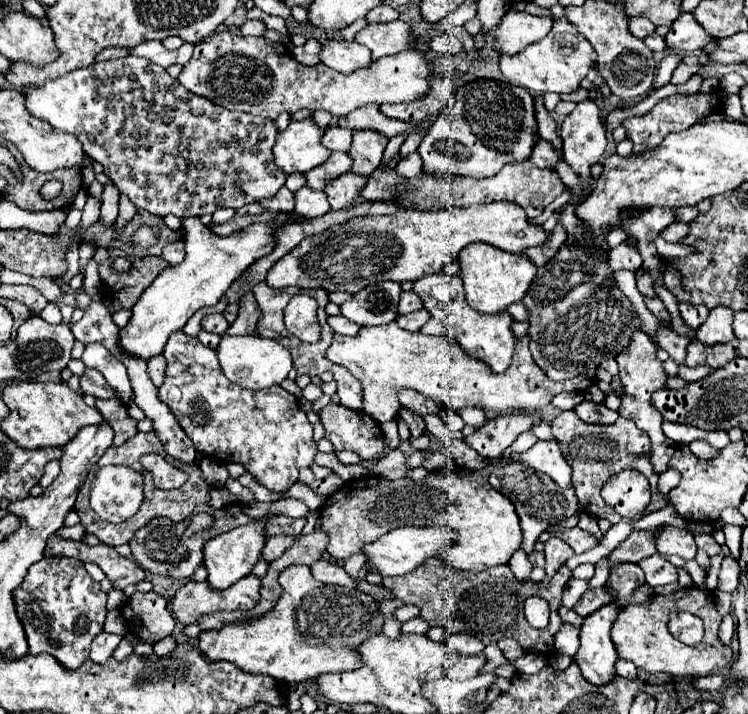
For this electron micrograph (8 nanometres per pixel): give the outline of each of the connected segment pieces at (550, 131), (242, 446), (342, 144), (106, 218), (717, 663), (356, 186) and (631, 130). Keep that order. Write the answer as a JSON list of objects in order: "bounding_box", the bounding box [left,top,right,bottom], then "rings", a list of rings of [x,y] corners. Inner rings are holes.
[{"bounding_box":[536,94,562,150],"rings":[[[542,94],[536,96],[536,120],[538,120],[540,138],[552,142],[552,146],[554,146],[556,150],[562,150],[562,140],[560,140],[560,136],[558,136],[558,132],[556,132],[556,122],[554,122],[554,118],[550,116],[550,112],[546,110],[546,106],[544,106],[544,96],[542,96]]]},{"bounding_box":[158,332,318,494],"rings":[[[174,332],[174,334],[170,336],[170,340],[167,341],[163,352],[163,355],[167,360],[167,368],[166,380],[164,380],[164,384],[160,386],[160,390],[158,390],[160,400],[162,400],[164,404],[168,404],[170,412],[176,416],[176,420],[178,420],[180,426],[184,428],[186,436],[194,442],[194,446],[196,446],[198,452],[202,452],[202,454],[206,454],[206,456],[212,456],[214,460],[218,460],[218,462],[222,462],[222,464],[226,464],[226,462],[238,462],[238,464],[242,464],[242,466],[244,466],[244,468],[246,468],[246,470],[248,470],[248,472],[250,472],[250,474],[252,474],[262,486],[266,486],[268,490],[272,490],[272,492],[280,492],[280,494],[286,492],[286,490],[298,480],[298,472],[300,472],[300,468],[310,466],[310,464],[314,462],[316,452],[318,452],[318,446],[316,446],[316,442],[314,442],[314,438],[312,438],[312,424],[308,422],[304,410],[300,410],[300,404],[296,402],[296,396],[292,396],[290,392],[286,392],[282,386],[272,386],[272,388],[264,388],[264,390],[260,390],[260,392],[252,392],[252,390],[240,388],[238,384],[232,384],[232,382],[220,372],[220,364],[218,364],[216,350],[206,348],[204,344],[200,344],[202,348],[198,350],[198,348],[196,348],[196,342],[198,342],[198,340],[194,340],[192,336],[184,334],[184,332]]]},{"bounding_box":[322,126,352,152],"rings":[[[328,126],[324,136],[322,136],[322,144],[328,150],[340,150],[340,152],[348,152],[350,144],[352,144],[352,130],[346,128],[338,128],[338,126]]]},{"bounding_box":[98,182,120,226],"rings":[[[112,182],[108,186],[104,186],[98,224],[102,224],[102,226],[112,226],[114,224],[114,220],[118,216],[118,196],[120,196],[120,192]]]},{"bounding_box":[612,586,732,678],"rings":[[[696,586],[696,588],[682,590],[672,596],[654,594],[644,604],[630,604],[630,606],[622,608],[618,614],[618,620],[612,626],[612,642],[614,642],[620,658],[634,662],[636,666],[644,668],[650,674],[666,672],[674,678],[700,678],[700,676],[708,676],[708,674],[714,674],[716,670],[724,668],[732,658],[732,648],[724,646],[718,638],[720,622],[722,622],[722,618],[716,610],[714,598],[710,598],[710,594],[706,590]],[[670,608],[696,614],[704,620],[704,640],[700,644],[686,646],[668,632],[668,616],[672,612]]]},{"bounding_box":[324,172,368,210],"rings":[[[346,172],[346,174],[338,176],[336,180],[332,180],[324,190],[328,194],[330,208],[342,210],[342,208],[354,204],[366,182],[368,182],[368,178],[364,178],[360,174],[352,174],[352,172]]]},{"bounding_box":[622,94,720,154],"rings":[[[676,94],[670,96],[666,100],[660,100],[654,110],[650,110],[644,116],[638,118],[626,118],[622,122],[622,126],[628,132],[628,138],[634,142],[634,154],[644,154],[652,148],[656,148],[664,136],[668,136],[668,132],[682,132],[686,128],[690,128],[694,122],[702,122],[712,114],[712,106],[714,110],[720,108],[720,100],[714,98],[714,94]]]}]

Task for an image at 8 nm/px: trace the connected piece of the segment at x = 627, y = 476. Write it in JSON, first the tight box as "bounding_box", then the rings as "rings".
{"bounding_box":[602,470,650,518],"rings":[[[624,470],[614,474],[602,488],[602,498],[620,516],[634,518],[646,510],[650,504],[650,484],[646,476],[636,470]]]}

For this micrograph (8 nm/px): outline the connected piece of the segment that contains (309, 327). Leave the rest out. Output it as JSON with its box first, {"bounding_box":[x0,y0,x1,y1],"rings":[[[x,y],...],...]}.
{"bounding_box":[284,294,320,342],"rings":[[[296,294],[284,310],[284,324],[288,332],[298,336],[302,342],[316,342],[320,338],[318,304],[304,294]]]}

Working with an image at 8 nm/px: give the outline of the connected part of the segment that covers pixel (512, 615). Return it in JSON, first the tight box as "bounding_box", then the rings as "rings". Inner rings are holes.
{"bounding_box":[424,558,572,654],"rings":[[[430,558],[428,562],[424,562],[428,566],[428,572],[438,572],[436,576],[432,576],[432,584],[430,584],[430,594],[432,596],[440,596],[446,600],[440,600],[440,608],[446,606],[446,610],[440,612],[452,612],[452,622],[454,626],[448,626],[446,632],[452,634],[470,634],[476,636],[482,642],[498,642],[504,636],[510,636],[514,640],[520,642],[520,646],[526,652],[534,652],[534,654],[552,654],[554,652],[554,634],[560,630],[562,620],[556,620],[558,614],[558,606],[562,606],[562,588],[566,586],[566,582],[570,580],[572,572],[562,566],[556,576],[552,576],[550,586],[542,588],[536,582],[518,582],[514,578],[514,574],[510,572],[508,566],[496,566],[484,572],[462,572],[462,570],[452,570],[452,566],[444,564],[444,560]],[[530,596],[560,596],[560,604],[558,606],[550,606],[550,624],[544,630],[538,630],[534,626],[528,624],[526,616],[524,616],[524,600]],[[556,608],[556,610],[554,610]]]}

